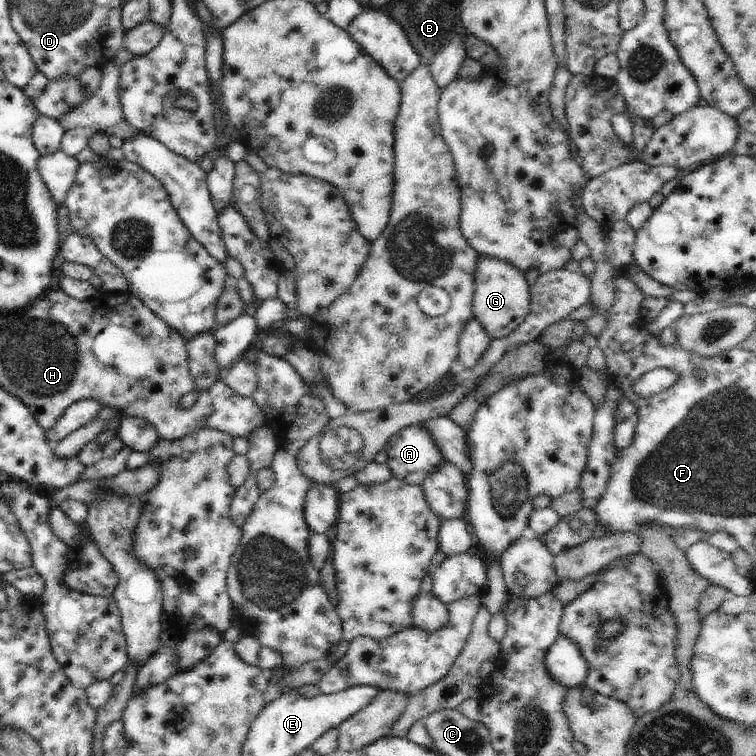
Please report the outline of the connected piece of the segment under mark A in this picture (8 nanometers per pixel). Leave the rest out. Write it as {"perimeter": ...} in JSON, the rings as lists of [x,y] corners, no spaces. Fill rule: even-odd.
{"perimeter":[[[414,424],[393,434],[384,446],[383,451],[387,454],[387,465],[394,477],[404,480],[409,485],[421,485],[428,474],[437,471],[440,464],[445,461],[440,448],[436,446],[432,434],[424,428],[423,424]]]}

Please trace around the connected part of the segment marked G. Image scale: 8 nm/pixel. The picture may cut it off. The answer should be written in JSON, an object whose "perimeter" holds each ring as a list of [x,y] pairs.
{"perimeter":[[[480,256],[476,264],[472,310],[475,319],[484,326],[491,339],[510,336],[526,320],[531,309],[530,288],[524,272],[520,272],[516,266],[505,260]]]}

